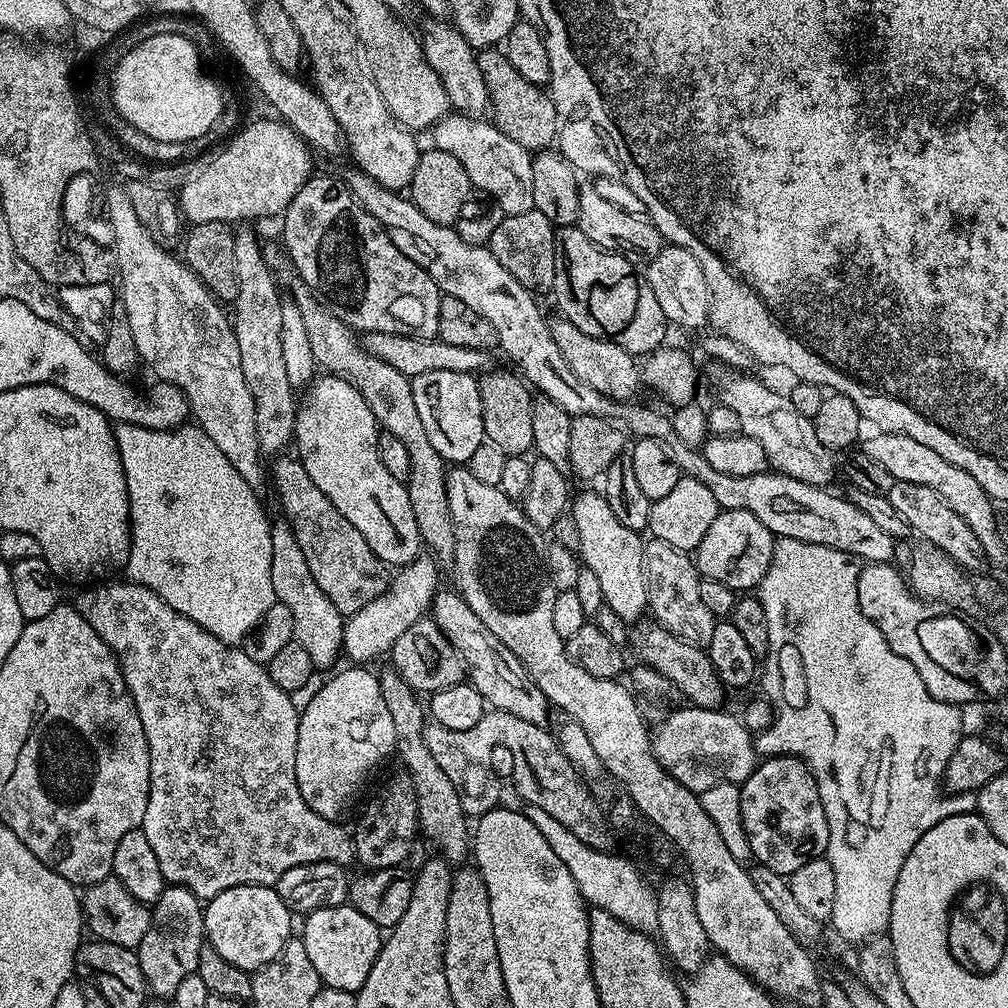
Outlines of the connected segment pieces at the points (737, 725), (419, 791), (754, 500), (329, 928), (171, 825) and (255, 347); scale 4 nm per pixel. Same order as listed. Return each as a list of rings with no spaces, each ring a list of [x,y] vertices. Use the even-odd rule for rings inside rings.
[[[683,706],[677,712],[672,712],[660,724],[660,729],[655,729],[652,736],[652,752],[658,758],[663,768],[673,776],[682,786],[691,792],[701,793],[717,786],[739,786],[755,770],[758,763],[758,753],[754,743],[753,733],[748,733],[748,728],[743,724],[743,719],[735,720],[725,710],[714,708],[697,708]]]
[[[395,670],[381,671],[380,689],[382,698],[386,698],[386,707],[390,709],[390,718],[394,722],[396,735],[395,755],[404,763],[403,771],[411,778],[416,790],[418,814],[420,815],[419,831],[432,844],[437,844],[439,855],[452,866],[460,866],[470,856],[470,820],[464,814],[458,790],[450,778],[442,771],[442,766],[430,754],[426,746],[424,730],[426,727],[426,708],[421,697]]]
[[[357,166],[342,169],[338,172],[338,179],[351,190],[364,211],[388,229],[391,240],[399,241],[400,228],[404,231],[411,255],[428,269],[430,278],[440,287],[443,295],[466,302],[470,310],[482,314],[482,318],[486,318],[486,322],[494,326],[499,351],[504,351],[517,364],[515,367],[519,375],[539,395],[558,402],[558,406],[562,406],[562,410],[566,410],[572,417],[596,415],[619,426],[629,437],[662,442],[662,446],[666,446],[669,451],[670,458],[678,462],[681,473],[708,487],[720,509],[746,510],[754,514],[754,518],[758,518],[758,522],[762,522],[762,526],[766,526],[766,530],[770,530],[777,538],[794,538],[798,542],[830,546],[873,564],[891,564],[897,559],[896,537],[886,534],[886,530],[881,530],[869,516],[862,514],[862,510],[858,510],[851,499],[844,497],[843,500],[828,488],[810,486],[810,482],[798,482],[798,478],[783,476],[775,470],[749,476],[718,474],[718,470],[714,470],[714,466],[706,462],[703,451],[678,438],[671,415],[663,416],[656,409],[636,404],[637,402],[611,400],[606,394],[598,394],[598,390],[586,386],[586,382],[582,382],[582,378],[577,378],[574,370],[570,370],[566,358],[562,358],[562,350],[558,350],[554,342],[549,321],[544,321],[544,316],[536,305],[537,297],[526,286],[522,286],[522,282],[518,282],[518,278],[514,278],[514,274],[510,274],[510,270],[506,270],[506,266],[502,266],[498,258],[494,258],[488,247],[479,243],[466,243],[455,227],[430,222],[430,218],[426,218],[426,214],[418,210],[411,198],[382,186]]]
[[[345,902],[333,908],[323,908],[307,913],[303,917],[304,933],[302,939],[314,970],[318,970],[321,985],[347,992],[357,993],[370,974],[370,966],[380,953],[382,929],[366,914]]]
[[[100,582],[95,586],[88,586],[84,593],[77,600],[74,600],[74,607],[80,611],[82,618],[86,618],[86,622],[90,622],[90,626],[94,626],[94,630],[102,638],[102,642],[106,642],[106,646],[110,646],[110,650],[116,655],[116,660],[120,663],[120,669],[124,675],[126,686],[130,690],[130,694],[134,698],[134,706],[138,710],[138,718],[142,718],[142,730],[146,730],[146,742],[150,750],[150,794],[146,802],[146,814],[142,830],[146,834],[146,838],[150,841],[150,846],[154,850],[154,855],[158,857],[158,866],[162,866],[162,874],[168,884],[180,884],[183,888],[188,888],[195,895],[200,897],[201,901],[207,902],[214,899],[218,894],[222,894],[222,890],[230,890],[234,886],[242,886],[243,884],[267,884],[275,886],[278,878],[282,878],[282,874],[286,874],[286,870],[290,870],[290,866],[302,866],[310,862],[334,862],[335,864],[351,865],[356,860],[356,847],[352,841],[353,833],[343,828],[343,823],[335,820],[327,820],[322,818],[322,814],[318,814],[314,810],[310,810],[310,806],[306,806],[306,798],[302,798],[302,794],[298,790],[298,778],[296,777],[296,747],[298,746],[298,722],[300,721],[300,713],[296,712],[289,693],[282,691],[278,686],[274,686],[274,682],[270,678],[267,667],[258,662],[254,662],[254,658],[250,658],[243,650],[243,647],[224,644],[218,638],[214,638],[214,634],[210,634],[202,626],[198,626],[198,622],[194,622],[190,618],[186,618],[182,614],[178,614],[178,610],[174,610],[174,606],[162,599],[158,594],[154,594],[146,586],[134,584],[131,582],[123,582],[124,584],[108,584],[112,582]]]
[[[240,226],[235,229],[234,259],[238,269],[238,294],[234,301],[234,327],[238,358],[242,358],[242,378],[246,378],[246,386],[250,386],[250,398],[254,398],[254,422],[260,451],[265,457],[275,457],[287,449],[284,448],[287,444],[289,447],[293,443],[298,399],[286,374],[286,361],[282,358],[282,295],[276,289],[276,280],[268,269],[268,260],[252,228],[255,227]]]

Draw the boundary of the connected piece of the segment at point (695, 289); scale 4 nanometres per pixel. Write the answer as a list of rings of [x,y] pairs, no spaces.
[[[677,244],[665,245],[646,267],[648,272],[645,271],[644,277],[654,292],[663,316],[671,325],[676,327],[677,324],[680,328],[700,328],[709,323],[712,314],[712,287],[708,285],[704,268],[698,262],[698,258],[690,254],[690,250]]]

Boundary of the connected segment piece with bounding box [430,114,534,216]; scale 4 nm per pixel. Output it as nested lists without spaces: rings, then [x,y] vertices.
[[[465,114],[443,116],[431,129],[431,143],[446,154],[454,154],[466,170],[473,189],[496,199],[503,215],[526,214],[534,208],[534,170],[528,149],[518,146],[514,138],[506,138],[502,130],[484,118]]]

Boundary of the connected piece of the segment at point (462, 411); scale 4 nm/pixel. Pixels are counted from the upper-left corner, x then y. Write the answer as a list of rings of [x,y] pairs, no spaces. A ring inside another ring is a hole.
[[[430,370],[430,374],[411,377],[414,406],[426,425],[430,446],[438,450],[445,462],[467,465],[470,454],[486,439],[482,426],[482,398],[477,377],[458,370]]]

